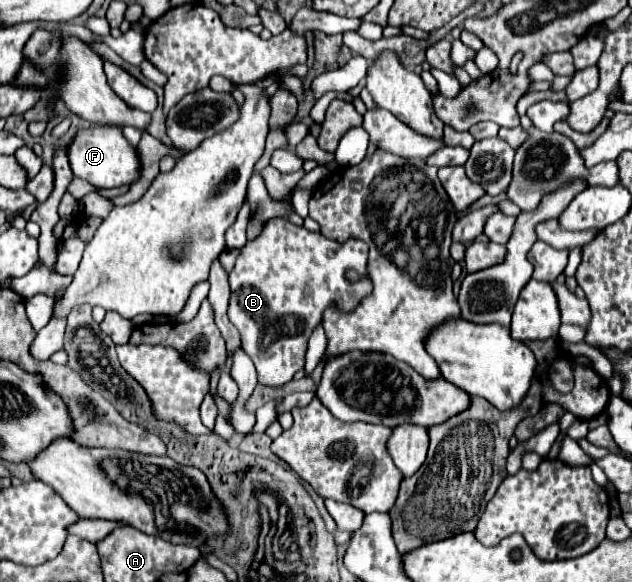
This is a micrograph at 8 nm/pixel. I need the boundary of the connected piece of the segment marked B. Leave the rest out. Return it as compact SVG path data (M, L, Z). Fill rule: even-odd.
M270 219L260 237L254 241L248 241L246 247L242 247L240 257L236 259L236 265L230 279L230 321L242 335L242 349L256 365L258 383L268 387L282 387L288 383L296 371L304 369L304 357L306 357L306 345L316 329L316 325L322 321L322 313L330 303L338 303L340 309L352 311L360 299L364 299L372 287L366 279L366 261L368 261L368 247L366 243L358 239L350 239L346 243L334 243L322 235L316 235L304 227L298 227L286 219ZM356 269L364 279L358 283L348 283L344 271Z

